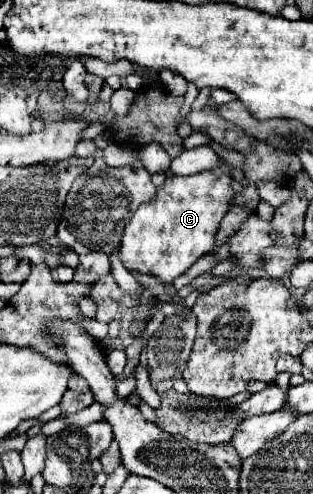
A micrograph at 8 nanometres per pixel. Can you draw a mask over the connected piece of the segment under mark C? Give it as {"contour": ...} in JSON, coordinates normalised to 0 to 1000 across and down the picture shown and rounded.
{"contour":[[[706,322],[700,338],[674,346],[642,346],[604,358],[534,354],[527,370],[502,379],[495,403],[482,411],[457,411],[399,460],[387,488],[393,536],[412,549],[502,557],[521,573],[546,573],[642,516],[674,512],[700,455],[751,399],[738,379],[738,342],[744,334]]]}

